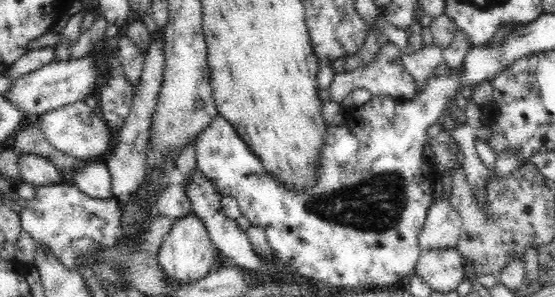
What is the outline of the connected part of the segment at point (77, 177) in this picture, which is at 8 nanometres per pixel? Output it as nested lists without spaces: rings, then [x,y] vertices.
[[[101,159],[87,161],[85,167],[68,175],[68,182],[77,186],[89,197],[100,200],[113,198],[110,171],[106,162]]]

